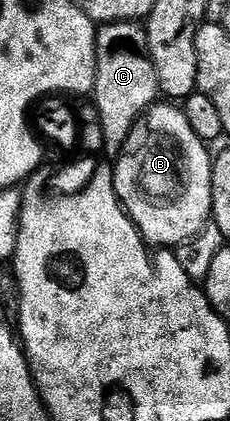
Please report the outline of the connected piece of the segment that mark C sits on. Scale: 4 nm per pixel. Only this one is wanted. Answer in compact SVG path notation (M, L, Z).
M111 21L102 24L97 30L97 74L95 75L91 101L99 111L106 154L120 154L121 149L125 146L125 141L135 127L135 123L149 112L158 97L157 76L153 60L149 57L149 40L145 34L145 25L135 21Z

